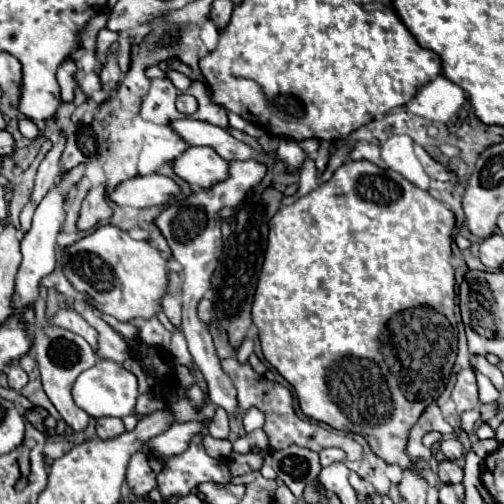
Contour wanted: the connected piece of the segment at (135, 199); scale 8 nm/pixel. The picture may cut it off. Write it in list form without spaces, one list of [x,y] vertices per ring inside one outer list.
[[[136,175],[132,179],[122,181],[112,193],[110,199],[124,207],[152,207],[152,205],[166,205],[174,195],[180,193],[180,187],[164,175]]]

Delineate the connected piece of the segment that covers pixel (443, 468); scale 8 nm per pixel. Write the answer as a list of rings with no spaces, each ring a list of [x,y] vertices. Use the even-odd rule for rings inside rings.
[[[444,459],[440,465],[438,465],[438,477],[440,481],[444,483],[460,483],[462,481],[462,469],[456,465],[456,461],[450,461],[450,459]]]

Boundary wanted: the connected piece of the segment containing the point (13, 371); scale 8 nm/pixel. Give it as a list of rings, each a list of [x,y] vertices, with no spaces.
[[[12,365],[8,371],[8,383],[14,391],[20,391],[26,383],[28,383],[28,375],[24,373],[24,369],[20,365]]]

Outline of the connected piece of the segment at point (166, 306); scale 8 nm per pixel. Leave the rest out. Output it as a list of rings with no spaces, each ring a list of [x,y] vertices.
[[[166,293],[160,299],[160,307],[162,307],[164,315],[172,321],[172,325],[180,325],[180,303],[176,301],[176,297],[172,293]]]

